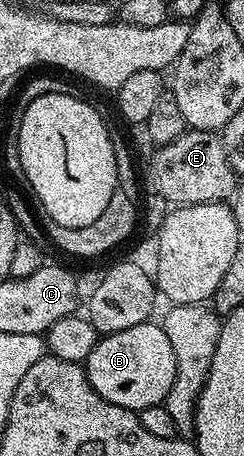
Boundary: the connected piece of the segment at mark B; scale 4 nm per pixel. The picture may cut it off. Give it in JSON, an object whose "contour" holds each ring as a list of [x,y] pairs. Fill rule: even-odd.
{"contour":[[[159,323],[130,326],[130,330],[109,332],[97,339],[88,355],[86,371],[90,386],[102,399],[138,414],[150,406],[163,404],[170,394],[176,377],[174,349]]]}

